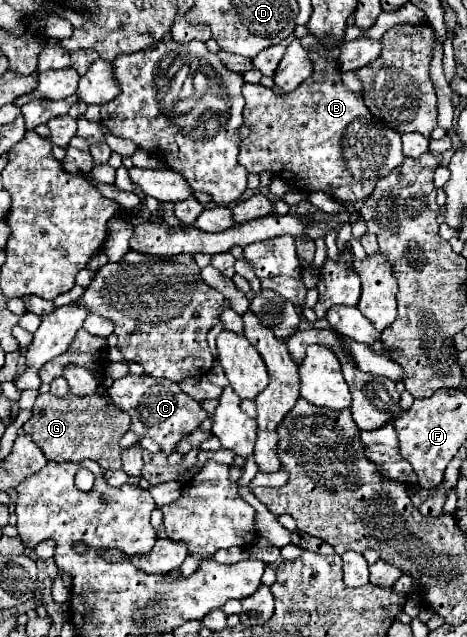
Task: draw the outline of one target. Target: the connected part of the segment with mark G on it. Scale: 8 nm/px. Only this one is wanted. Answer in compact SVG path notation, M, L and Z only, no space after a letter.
M40 394L32 408L32 418L22 426L26 434L32 436L34 444L44 452L50 462L80 462L94 460L102 470L118 470L120 462L120 438L130 428L130 416L114 406L108 394L90 394L90 396L54 396Z

